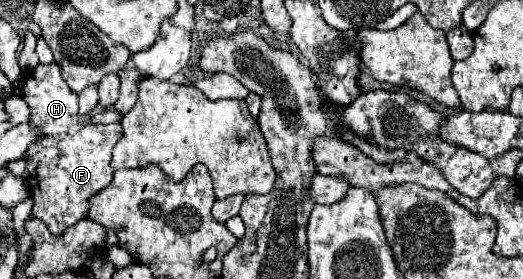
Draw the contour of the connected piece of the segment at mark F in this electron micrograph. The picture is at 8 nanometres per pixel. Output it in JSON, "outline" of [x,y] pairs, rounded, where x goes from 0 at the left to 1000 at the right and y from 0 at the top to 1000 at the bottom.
{"outline":[[[163,448],[140,484],[124,484],[124,498],[86,520],[75,548],[52,563],[48,656],[67,713],[63,778],[78,785],[101,842],[113,842],[128,814],[163,785],[170,756],[170,713],[212,656],[212,541],[231,491],[231,448]]]}

